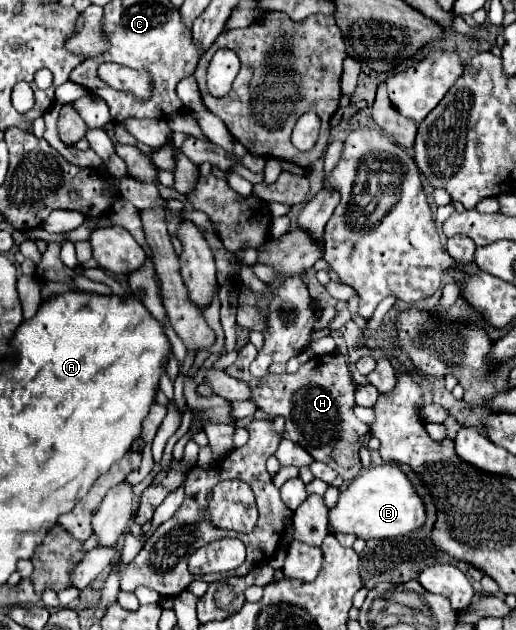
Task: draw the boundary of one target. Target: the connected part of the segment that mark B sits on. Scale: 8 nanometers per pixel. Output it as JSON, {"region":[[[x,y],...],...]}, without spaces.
{"region":[[[382,464],[364,470],[340,492],[336,506],[328,512],[328,520],[334,532],[350,532],[364,540],[385,540],[420,528],[426,522],[426,512],[422,500],[400,468],[396,464]]]}

